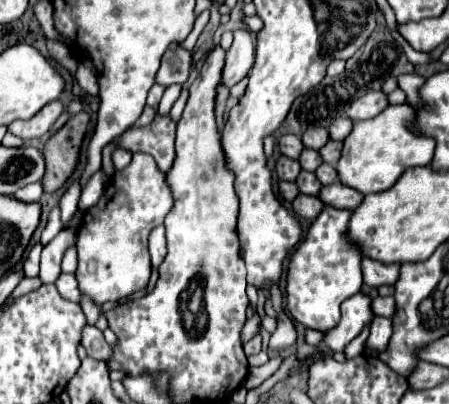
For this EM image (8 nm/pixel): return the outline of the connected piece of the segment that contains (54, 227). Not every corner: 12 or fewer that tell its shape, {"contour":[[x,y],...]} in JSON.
{"contour":[[60,207],[48,215],[42,231],[42,245],[54,239],[64,225],[60,221]]}

